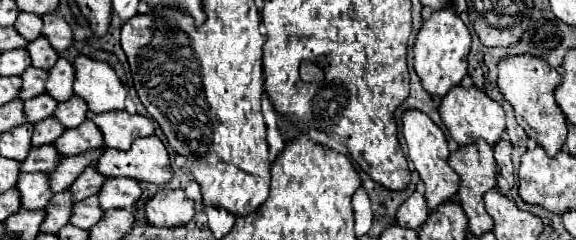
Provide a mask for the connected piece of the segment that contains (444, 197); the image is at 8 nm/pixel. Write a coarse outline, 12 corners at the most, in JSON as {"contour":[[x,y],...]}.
{"contour":[[422,111],[402,115],[408,155],[430,209],[460,187],[442,129]]}

